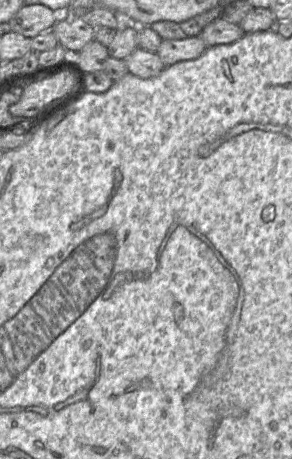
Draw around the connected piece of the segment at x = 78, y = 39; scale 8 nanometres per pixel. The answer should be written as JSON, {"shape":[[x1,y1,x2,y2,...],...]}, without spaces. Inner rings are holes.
{"shape":[[78,16,57,21,50,30,54,32,58,44,68,53,76,53,88,42,94,40,94,26]]}

